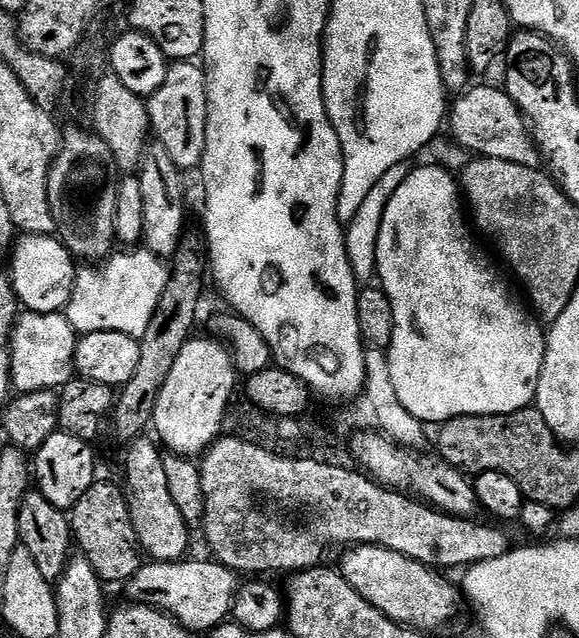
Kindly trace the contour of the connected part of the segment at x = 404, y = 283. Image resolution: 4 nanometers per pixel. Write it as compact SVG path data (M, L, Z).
M436 163L428 164L422 169L421 166L414 168L413 173L407 175L407 179L403 179L403 187L399 187L395 195L391 195L387 203L387 211L383 215L383 227L379 227L376 276L379 281L381 277L380 288L384 290L391 303L391 311L394 313L394 335L387 356L395 395L399 395L399 403L407 407L409 414L422 423L430 423L429 421L444 423L467 415L503 415L530 408L534 404L536 380L539 379L543 366L546 330L542 322L524 304L521 306L513 298L513 293L509 290L508 283L501 278L500 271L493 269L492 263L481 254L480 247L469 238L469 229L465 226L466 214L463 212L463 193L459 188L458 178Z

